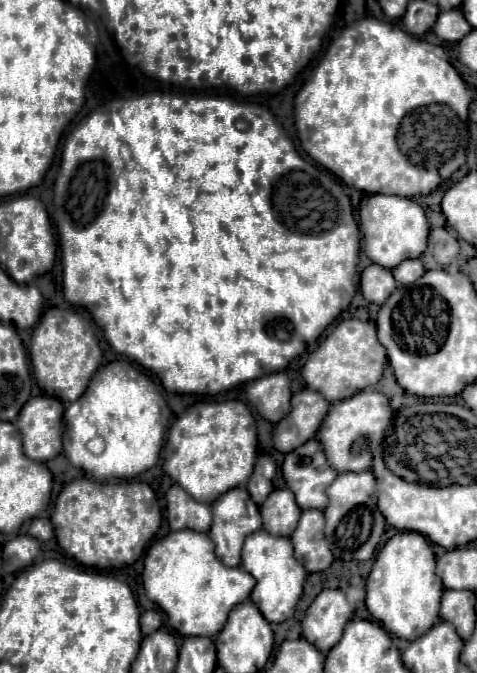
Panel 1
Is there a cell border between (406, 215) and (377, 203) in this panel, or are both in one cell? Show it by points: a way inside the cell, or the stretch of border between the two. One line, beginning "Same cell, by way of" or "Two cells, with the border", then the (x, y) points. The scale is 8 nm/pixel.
Same cell, by way of (393, 203)

